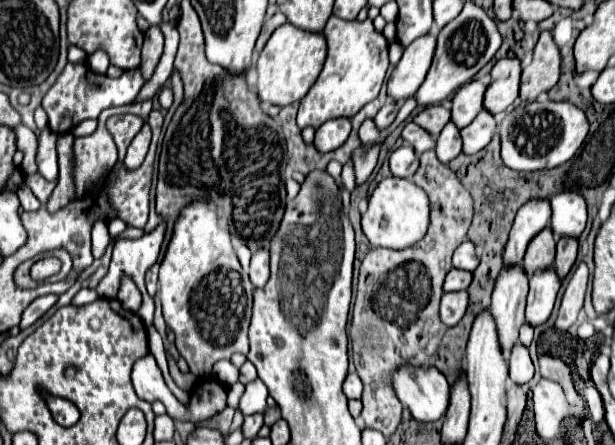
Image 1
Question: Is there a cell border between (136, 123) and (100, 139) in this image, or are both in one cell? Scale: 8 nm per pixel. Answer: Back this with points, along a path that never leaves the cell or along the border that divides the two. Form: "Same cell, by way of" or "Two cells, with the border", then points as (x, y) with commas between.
Two cells, with the border (119, 160), (116, 142), (107, 128), (108, 119), (117, 114), (137, 114), (137, 116), (141, 117)

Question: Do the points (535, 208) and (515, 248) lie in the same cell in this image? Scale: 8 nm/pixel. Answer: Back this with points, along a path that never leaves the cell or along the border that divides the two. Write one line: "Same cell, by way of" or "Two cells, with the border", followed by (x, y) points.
Same cell, by way of (527, 230)

